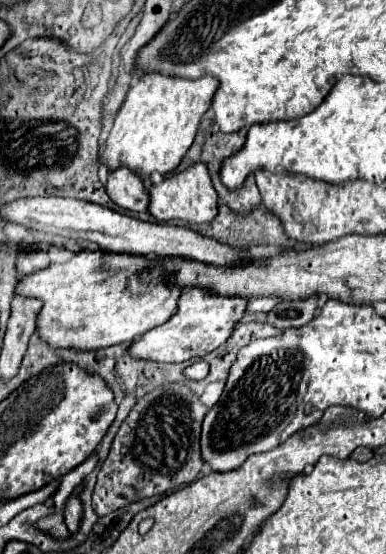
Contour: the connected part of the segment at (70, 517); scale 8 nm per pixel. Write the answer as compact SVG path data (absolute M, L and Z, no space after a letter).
M72 493L72 495L70 495L70 499L68 499L68 505L66 505L66 509L64 509L64 519L66 519L68 531L74 531L74 529L78 529L80 515L82 515L82 509L80 509L80 505L78 505L76 493Z

